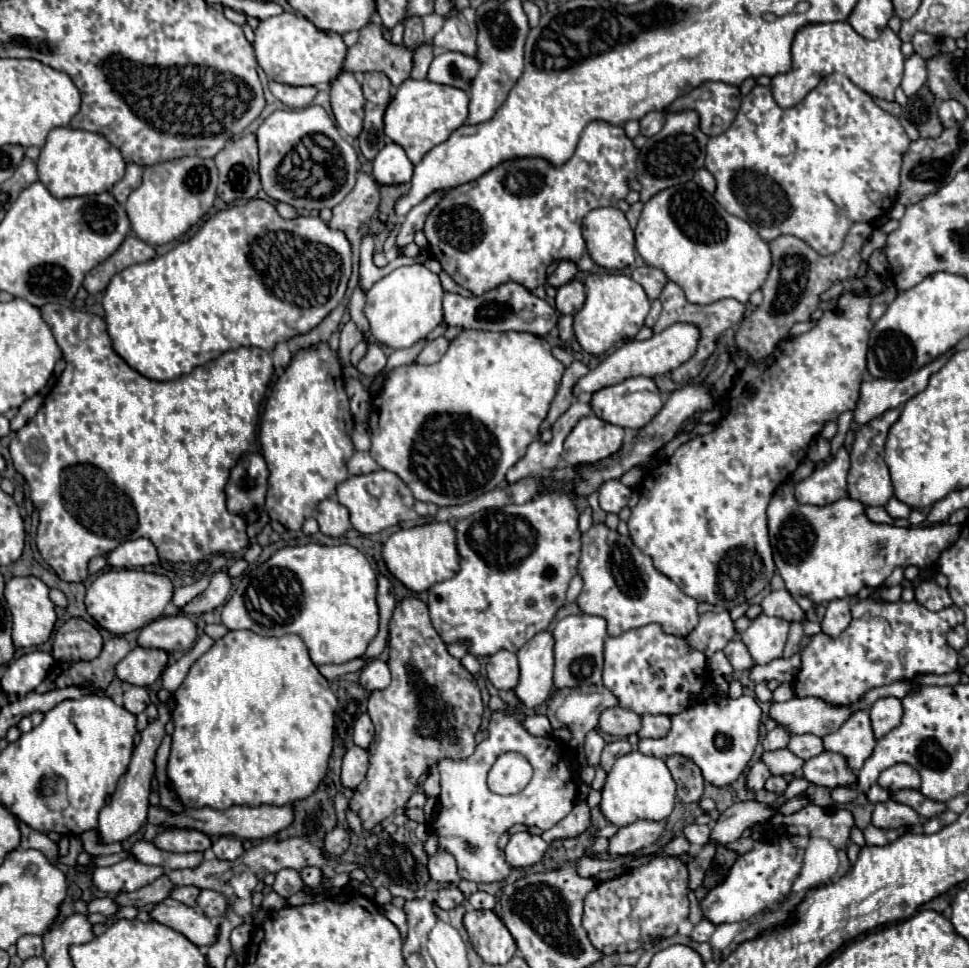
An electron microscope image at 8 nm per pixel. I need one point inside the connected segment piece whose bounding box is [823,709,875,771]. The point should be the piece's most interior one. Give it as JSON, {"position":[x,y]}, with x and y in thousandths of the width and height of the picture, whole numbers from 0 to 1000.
{"position":[881,763]}

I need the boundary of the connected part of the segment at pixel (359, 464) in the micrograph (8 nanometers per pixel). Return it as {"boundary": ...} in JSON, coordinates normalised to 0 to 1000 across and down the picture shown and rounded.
{"boundary":[[[366,466],[364,472],[358,476],[360,491],[373,491],[373,489],[385,489],[391,485],[391,480],[385,476],[385,472],[377,466]]]}

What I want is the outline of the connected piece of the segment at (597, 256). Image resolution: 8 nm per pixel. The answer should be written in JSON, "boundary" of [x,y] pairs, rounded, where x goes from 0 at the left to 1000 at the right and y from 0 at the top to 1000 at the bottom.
{"boundary":[[[624,214],[624,216],[612,216],[604,222],[602,228],[602,247],[606,251],[606,259],[610,268],[624,276],[624,278],[645,278],[655,272],[655,247],[653,237],[649,235],[649,228],[645,220],[637,214]]]}

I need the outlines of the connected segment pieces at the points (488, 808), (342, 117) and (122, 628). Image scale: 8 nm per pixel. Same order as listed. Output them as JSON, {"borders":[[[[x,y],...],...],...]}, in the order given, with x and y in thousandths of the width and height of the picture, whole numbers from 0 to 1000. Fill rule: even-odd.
{"borders":[[[[523,730],[523,737],[509,737],[505,747],[505,761],[492,770],[490,778],[480,786],[459,784],[453,788],[455,801],[455,821],[449,842],[449,858],[453,863],[453,875],[461,877],[470,883],[474,904],[482,910],[517,910],[525,904],[527,896],[521,892],[519,881],[513,877],[515,865],[529,854],[531,850],[552,852],[556,856],[571,854],[577,846],[581,846],[593,832],[595,823],[595,801],[587,796],[587,786],[591,786],[591,776],[571,761],[548,761],[536,747],[538,739]],[[519,776],[534,776],[550,792],[550,805],[534,821],[513,821],[505,817],[501,805],[505,792],[505,784],[513,784]],[[498,799],[501,801],[492,801]],[[480,871],[488,871],[492,875],[490,881],[484,881]]],[[[352,75],[342,86],[342,111],[350,133],[360,144],[368,144],[373,137],[373,108],[377,108],[377,100],[373,100],[373,88],[366,77]]],[[[112,588],[94,602],[88,615],[88,625],[90,633],[106,650],[119,656],[129,656],[164,639],[176,617],[179,617],[179,604],[168,594],[150,592],[141,588]]]]}

